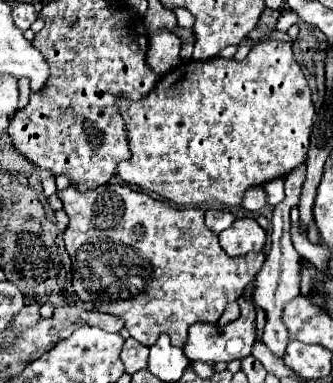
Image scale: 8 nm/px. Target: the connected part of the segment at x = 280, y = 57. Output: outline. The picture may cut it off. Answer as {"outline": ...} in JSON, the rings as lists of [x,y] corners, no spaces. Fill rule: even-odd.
{"outline":[[[267,41],[267,43],[261,43],[257,47],[253,47],[249,51],[249,55],[239,63],[235,59],[209,59],[205,63],[201,61],[189,61],[189,63],[183,63],[181,67],[177,67],[173,73],[167,73],[165,77],[159,79],[157,87],[153,89],[153,93],[149,93],[147,97],[143,97],[141,101],[125,101],[125,99],[119,99],[117,101],[119,109],[121,109],[121,115],[125,117],[125,127],[129,131],[129,145],[131,145],[131,159],[129,161],[123,161],[119,163],[117,167],[117,175],[129,183],[129,185],[137,185],[141,187],[143,191],[151,191],[151,193],[157,193],[161,195],[163,199],[169,199],[177,205],[195,205],[195,207],[233,207],[233,205],[239,205],[241,199],[243,199],[243,193],[249,189],[249,187],[255,187],[255,185],[263,185],[271,179],[277,179],[277,177],[283,177],[287,175],[291,169],[295,169],[307,155],[307,147],[309,147],[309,133],[311,133],[311,127],[313,127],[313,117],[315,117],[315,109],[313,109],[313,103],[311,103],[311,89],[303,77],[303,71],[301,67],[295,63],[293,59],[293,51],[291,51],[291,43],[287,41]]]}

